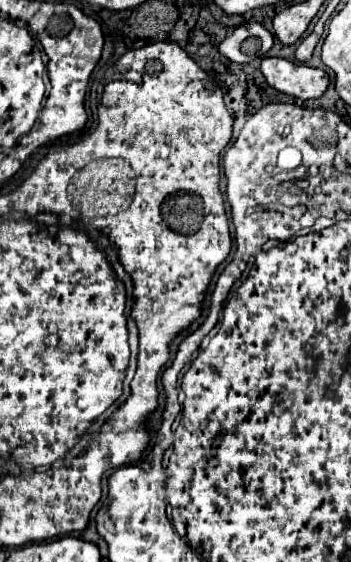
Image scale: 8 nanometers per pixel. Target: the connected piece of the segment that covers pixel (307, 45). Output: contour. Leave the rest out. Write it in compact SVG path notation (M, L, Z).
M325 16L315 24L313 32L311 32L307 38L303 38L303 40L301 40L301 44L299 44L297 52L295 52L295 58L297 58L299 62L307 62L307 60L311 58L311 54L313 54L313 50L315 50L317 42L319 42L319 40L321 40L321 36L323 36L323 24L325 24Z

